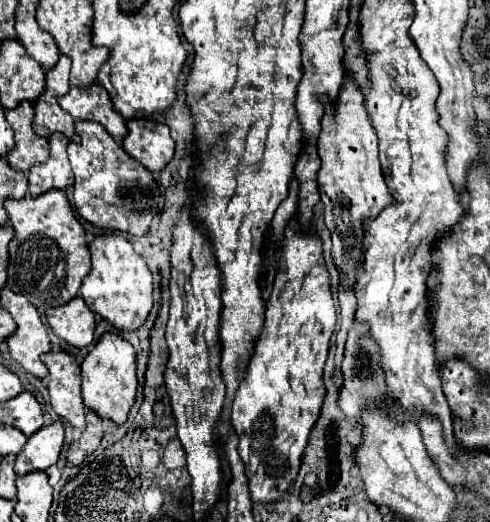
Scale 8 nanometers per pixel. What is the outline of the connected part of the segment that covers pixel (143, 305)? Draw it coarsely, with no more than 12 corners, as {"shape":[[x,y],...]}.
{"shape":[[100,234],[80,286],[120,330],[152,308],[152,274],[122,234]]}

